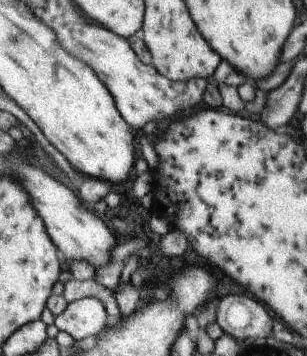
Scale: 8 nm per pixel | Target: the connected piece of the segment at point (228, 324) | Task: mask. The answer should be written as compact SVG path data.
M225 295L217 309L217 325L233 339L255 339L270 335L273 319L267 309L247 295Z

